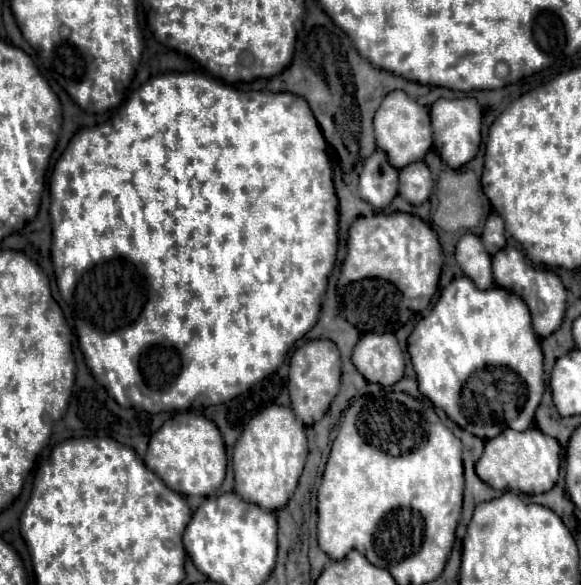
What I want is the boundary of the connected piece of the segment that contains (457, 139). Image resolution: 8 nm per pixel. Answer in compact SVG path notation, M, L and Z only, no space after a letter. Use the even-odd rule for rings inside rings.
M473 97L437 99L431 105L431 125L433 125L433 145L449 167L457 169L475 157L481 143L481 107Z

